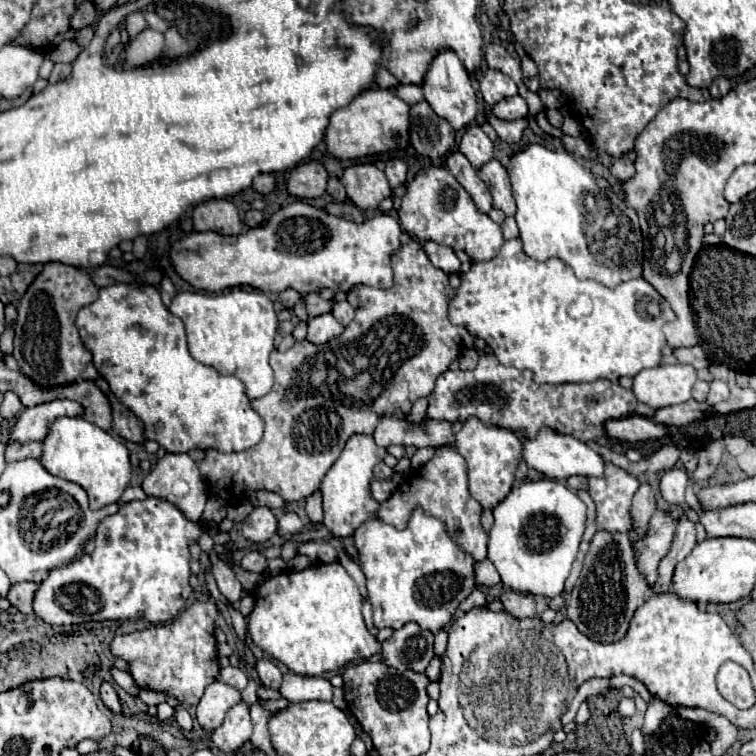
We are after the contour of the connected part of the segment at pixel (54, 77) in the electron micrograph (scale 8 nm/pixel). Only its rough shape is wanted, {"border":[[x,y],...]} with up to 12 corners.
{"border":[[55,64],[49,84],[57,84],[71,74],[71,64]]}

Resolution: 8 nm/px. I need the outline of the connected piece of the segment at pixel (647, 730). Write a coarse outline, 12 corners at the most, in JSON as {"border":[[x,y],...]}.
{"border":[[651,700],[645,724],[641,728],[645,736],[653,734],[665,718],[669,708],[665,702]]}

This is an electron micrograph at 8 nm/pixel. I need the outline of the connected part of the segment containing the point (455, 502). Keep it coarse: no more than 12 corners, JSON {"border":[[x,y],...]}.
{"border":[[449,448],[381,504],[403,530],[415,508],[445,522],[475,562],[487,558],[481,504],[467,490],[467,464]]}

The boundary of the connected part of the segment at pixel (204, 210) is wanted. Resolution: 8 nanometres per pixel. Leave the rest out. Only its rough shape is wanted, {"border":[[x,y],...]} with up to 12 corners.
{"border":[[229,200],[193,208],[197,232],[241,234],[243,222]]}

